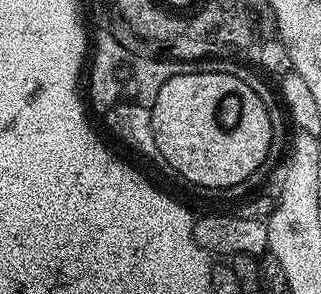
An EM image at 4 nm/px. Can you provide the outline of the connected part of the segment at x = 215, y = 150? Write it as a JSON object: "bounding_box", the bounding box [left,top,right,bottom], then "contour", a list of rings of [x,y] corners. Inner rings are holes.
{"bounding_box":[151,72,271,190],"contour":[[[220,72],[178,74],[165,82],[151,109],[154,142],[158,142],[159,159],[165,160],[182,179],[200,188],[231,190],[236,184],[261,171],[271,148],[271,118],[261,98],[246,81]]]}

